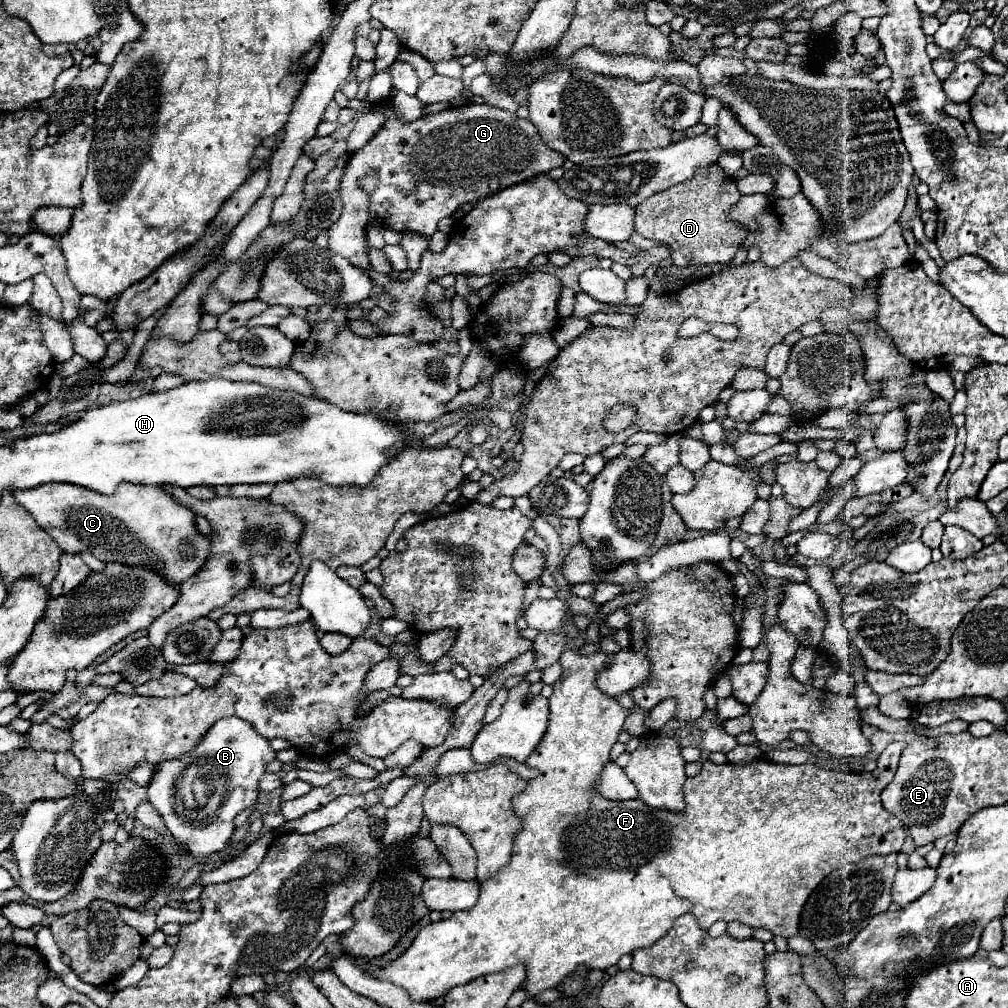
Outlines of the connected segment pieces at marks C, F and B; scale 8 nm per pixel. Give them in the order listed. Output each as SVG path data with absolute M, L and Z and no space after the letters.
M51 482L29 490L13 490L13 498L29 510L63 552L89 552L101 562L155 566L155 572L173 584L181 584L193 576L211 550L211 542L195 528L195 514L157 486L121 482L113 496L105 496L77 484Z
M567 650L561 654L559 662L563 666L563 674L553 684L553 696L549 698L549 706L551 706L549 728L547 728L543 740L539 742L539 746L533 750L533 754L525 762L529 768L537 768L539 776L529 780L525 790L521 794L515 794L511 800L513 812L521 818L521 830L515 834L513 856L511 856L509 866L499 870L497 876L481 882L479 898L473 908L469 908L465 912L455 912L449 920L439 920L439 922L423 926L419 930L419 934L415 936L415 940L411 942L411 946L399 958L395 958L393 962L389 962L383 968L367 970L369 974L373 974L373 978L385 978L387 982L393 982L395 986L401 986L403 990L407 990L409 996L415 998L415 1002L433 1002L437 998L443 998L447 994L447 990L453 986L459 986L459 984L471 982L473 978L501 972L501 970L521 964L527 968L527 976L525 976L525 982L521 984L521 990L525 990L529 996L537 996L547 988L557 988L565 978L569 978L571 974L577 972L579 964L587 966L589 970L607 970L609 966L615 966L623 954L631 954L637 948L653 946L673 926L673 922L687 912L691 912L697 918L697 924L703 930L707 930L717 920L723 920L723 922L737 920L747 926L767 928L771 934L789 938L789 936L797 934L799 914L803 910L805 900L809 898L813 888L827 874L831 874L833 870L837 870L841 866L857 864L867 856L875 856L875 854L885 856L891 852L901 852L901 846L905 840L903 824L881 806L879 794L893 780L901 750L907 746L905 742L891 742L879 756L879 764L873 772L835 772L819 768L815 764L791 766L791 764L767 762L763 758L757 758L749 764L731 764L731 762L713 764L707 760L707 762L703 762L703 768L697 776L687 778L687 796L685 796L687 806L681 814L673 814L667 810L651 810L651 814L649 814L647 804L641 800L605 800L599 794L595 794L591 790L591 784L597 780L599 772L603 770L603 764L609 762L611 746L617 742L621 726L627 718L625 708L615 698L607 696L605 692L601 692L597 688L597 674L611 662L611 658L613 658L613 654L603 652L603 650L597 650L589 656L583 656L579 650Z
M229 716L217 720L211 730L203 736L197 748L177 760L169 760L157 766L157 772L147 788L147 800L157 808L161 818L165 820L167 830L185 846L193 856L211 856L219 852L233 834L233 818L241 810L253 806L261 794L259 780L265 774L269 762L273 762L277 752L271 748L271 740L265 740L249 722Z

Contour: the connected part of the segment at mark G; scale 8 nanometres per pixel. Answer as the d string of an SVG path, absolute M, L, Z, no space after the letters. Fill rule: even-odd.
M381 100L373 108L383 108L387 122L349 158L341 178L343 212L329 234L351 234L351 228L363 228L355 230L355 234L365 234L365 220L373 214L383 226L397 232L431 236L437 232L437 222L451 216L461 204L559 168L565 162L559 152L543 144L529 120L521 120L513 112L491 104L447 108L409 124L397 120L389 100ZM369 170L379 172L379 186L373 196L357 188L357 180Z

